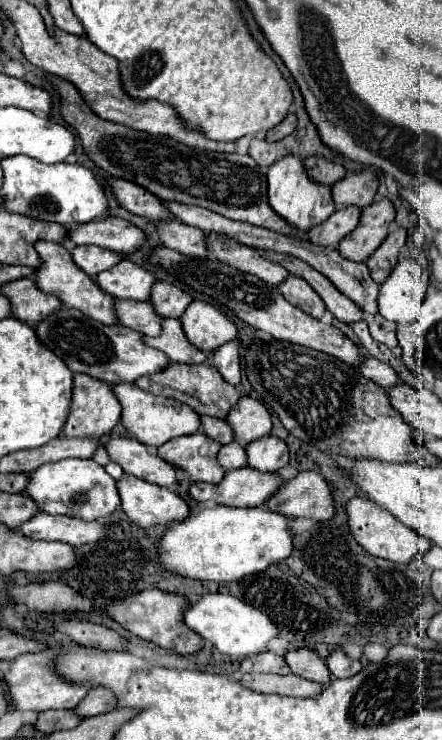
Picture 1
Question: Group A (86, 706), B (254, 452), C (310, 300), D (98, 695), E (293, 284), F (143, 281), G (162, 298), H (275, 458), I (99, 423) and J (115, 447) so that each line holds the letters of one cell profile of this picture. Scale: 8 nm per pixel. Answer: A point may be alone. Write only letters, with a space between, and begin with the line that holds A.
A D
B H
C E
F
G
I
J

